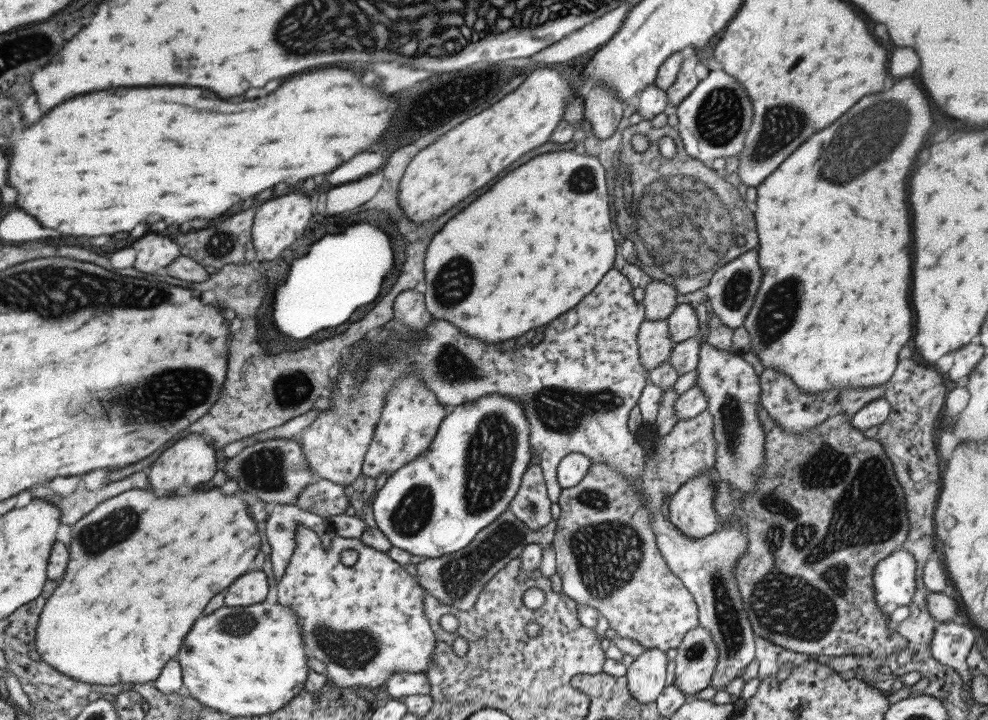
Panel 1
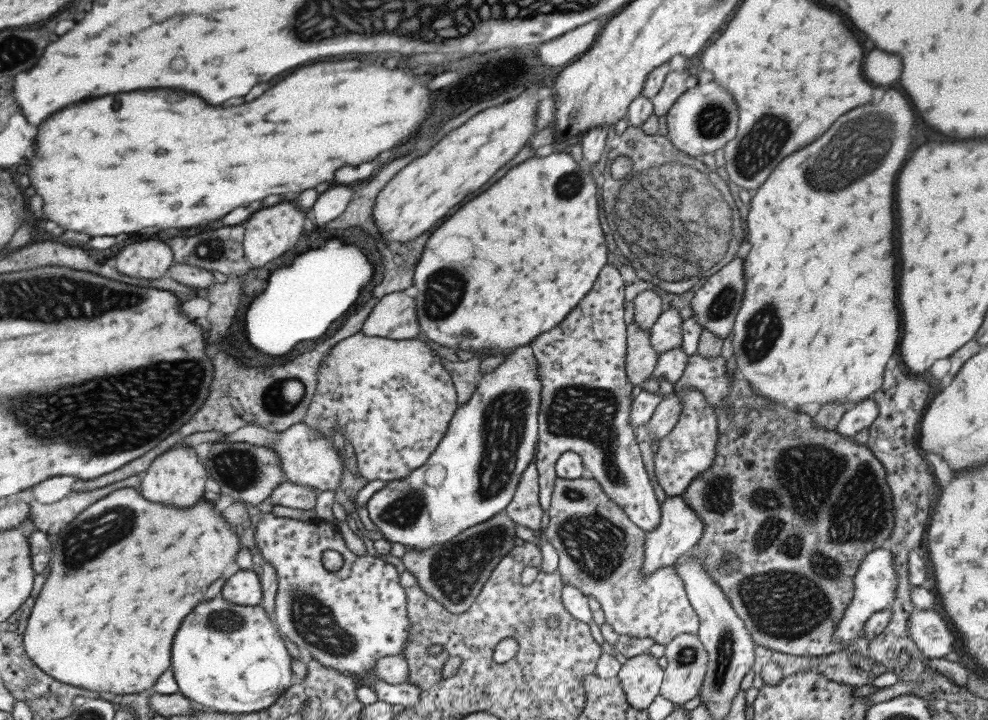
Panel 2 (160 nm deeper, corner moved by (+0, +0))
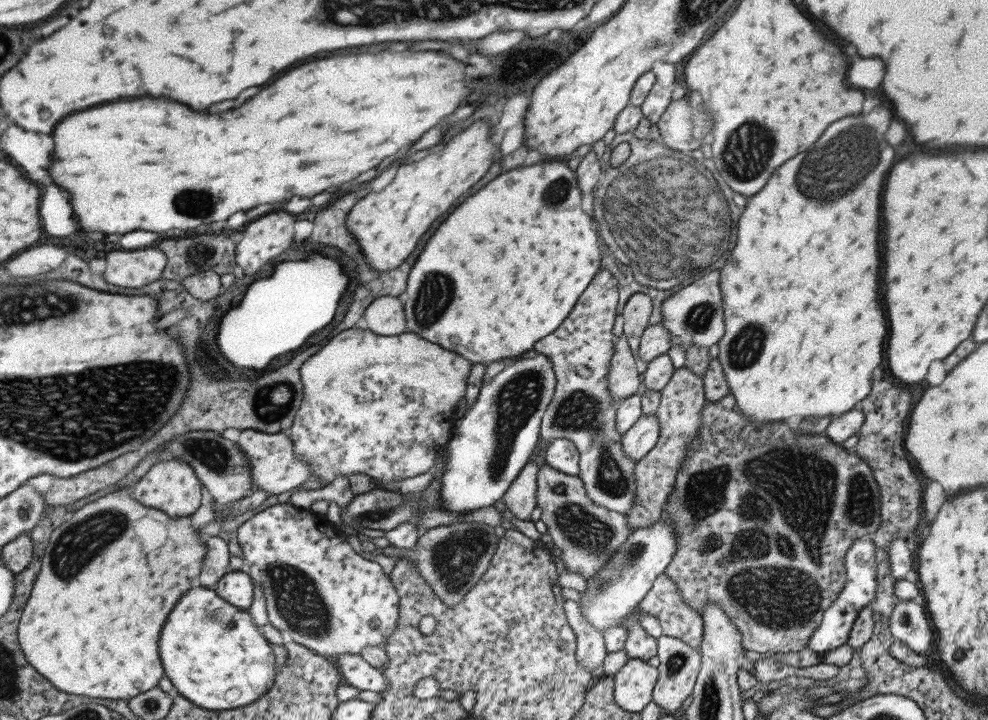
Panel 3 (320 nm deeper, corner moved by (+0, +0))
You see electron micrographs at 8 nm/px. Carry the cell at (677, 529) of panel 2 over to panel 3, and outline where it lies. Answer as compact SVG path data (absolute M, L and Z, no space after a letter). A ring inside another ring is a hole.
M657 521L649 527L633 530L627 542L613 552L602 569L586 580L584 593L579 595L578 611L597 632L618 626L628 618L652 587L655 577L664 572L677 546L674 528L668 521Z

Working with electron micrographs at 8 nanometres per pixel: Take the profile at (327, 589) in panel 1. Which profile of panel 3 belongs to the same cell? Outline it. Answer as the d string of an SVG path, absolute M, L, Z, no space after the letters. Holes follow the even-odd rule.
M286 502L275 504L259 510L249 520L242 522L236 530L236 539L241 549L243 562L247 562L247 570L249 570L249 578L254 586L258 586L263 593L265 601L265 610L267 613L268 623L276 628L279 632L285 632L289 636L289 640L305 646L315 654L327 658L332 661L340 654L360 654L360 650L367 645L381 646L384 640L390 635L398 615L398 596L391 584L391 581L383 573L383 570L373 561L362 558L355 554L350 548L345 535L326 520L325 515L313 513L309 509L301 509Z

